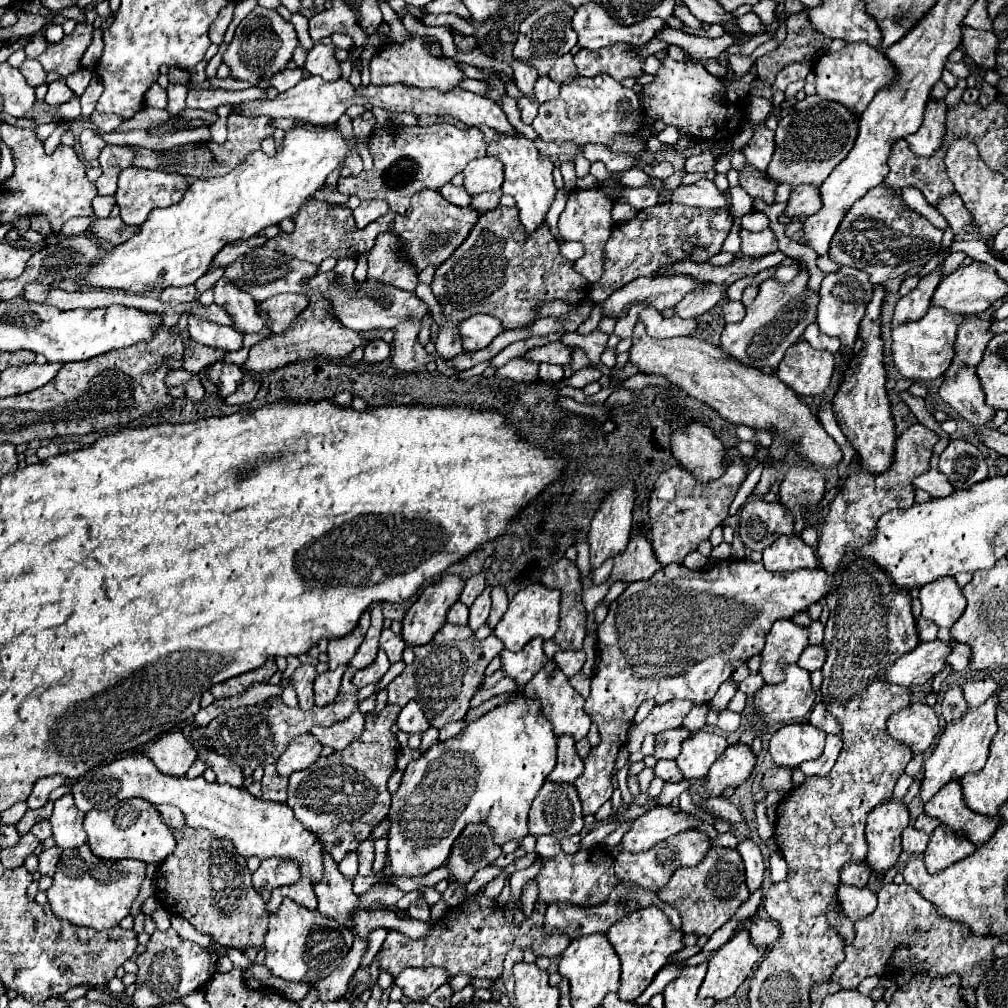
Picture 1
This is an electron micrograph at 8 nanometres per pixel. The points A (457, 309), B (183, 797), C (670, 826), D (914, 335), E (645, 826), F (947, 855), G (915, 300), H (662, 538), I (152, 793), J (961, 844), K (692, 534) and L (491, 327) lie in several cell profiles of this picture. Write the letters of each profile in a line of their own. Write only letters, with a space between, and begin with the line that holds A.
A
B I
C E
D
F J
G
H K
L

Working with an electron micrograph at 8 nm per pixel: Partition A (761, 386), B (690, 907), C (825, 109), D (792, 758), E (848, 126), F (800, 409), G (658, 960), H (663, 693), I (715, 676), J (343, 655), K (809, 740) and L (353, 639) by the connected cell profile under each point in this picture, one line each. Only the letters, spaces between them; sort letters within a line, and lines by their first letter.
A F
B
C E
D K
G
H I
J L

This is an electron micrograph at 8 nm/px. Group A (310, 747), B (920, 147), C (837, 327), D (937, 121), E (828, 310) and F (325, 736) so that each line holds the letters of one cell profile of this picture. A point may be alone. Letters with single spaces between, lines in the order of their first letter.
A
B D
C E
F

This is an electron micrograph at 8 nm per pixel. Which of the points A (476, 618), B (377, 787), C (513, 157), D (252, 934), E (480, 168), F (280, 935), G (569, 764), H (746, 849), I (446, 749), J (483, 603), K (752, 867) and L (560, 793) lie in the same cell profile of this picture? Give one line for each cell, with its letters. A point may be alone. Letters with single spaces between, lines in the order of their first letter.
A J
B
C
D
E
F
G
H K
I
L

